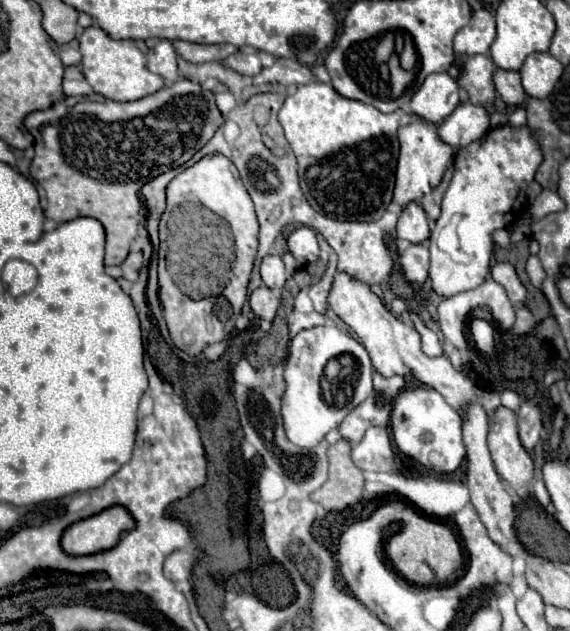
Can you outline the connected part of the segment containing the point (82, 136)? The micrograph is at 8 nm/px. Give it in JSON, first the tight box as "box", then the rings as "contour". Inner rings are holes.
{"box":[30,78,224,264],"contour":[[[180,78],[168,88],[162,88],[146,98],[134,102],[80,102],[64,118],[40,128],[40,136],[34,144],[34,158],[30,164],[30,176],[46,190],[48,208],[46,218],[56,222],[68,222],[78,216],[90,216],[102,222],[106,230],[106,256],[104,264],[122,264],[128,256],[130,242],[138,236],[140,200],[138,190],[144,182],[188,162],[220,128],[224,122],[214,94],[204,90],[198,82]]]}

